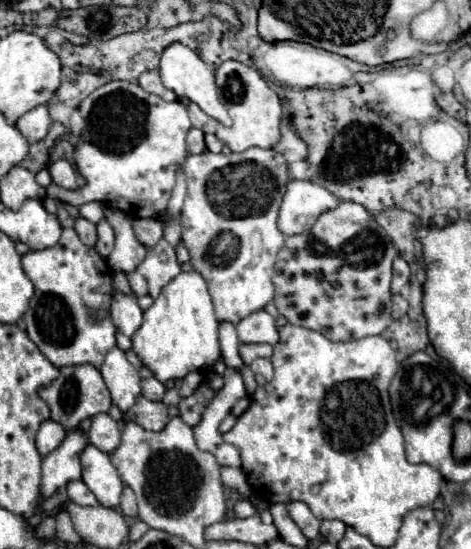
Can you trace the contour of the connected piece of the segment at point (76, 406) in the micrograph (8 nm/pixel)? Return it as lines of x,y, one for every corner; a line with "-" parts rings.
91,364
61,368
59,378
53,380
53,384
49,388
43,388
41,398
49,404
51,418
61,422
69,430
75,428
85,418
91,418
91,416
101,414
101,412
109,412
109,408
113,406
109,390
105,388
105,382
103,382
103,376
99,372
99,368
95,368

